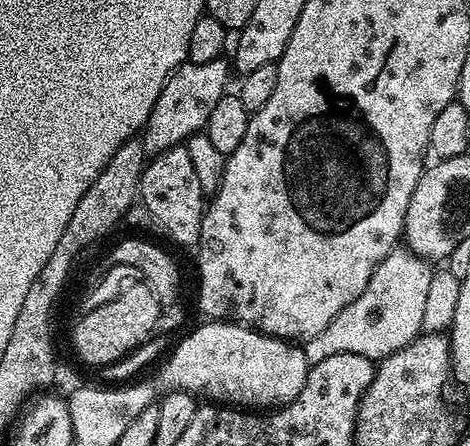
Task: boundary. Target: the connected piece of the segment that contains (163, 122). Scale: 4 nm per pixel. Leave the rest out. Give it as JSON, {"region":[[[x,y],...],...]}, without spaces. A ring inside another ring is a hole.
{"region":[[[225,58],[203,63],[187,61],[178,66],[172,77],[168,77],[141,132],[142,148],[147,156],[153,157],[166,152],[172,147],[183,144],[188,136],[201,132],[217,101],[225,95],[226,82],[229,81],[230,75],[232,76],[232,67]]]}

